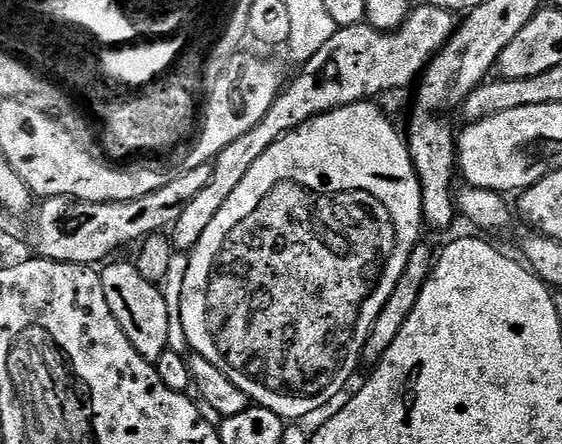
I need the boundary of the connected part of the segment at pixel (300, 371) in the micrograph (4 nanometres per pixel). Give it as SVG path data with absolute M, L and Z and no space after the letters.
M379 103L347 104L333 112L323 112L274 142L274 146L270 146L270 150L266 150L266 154L262 154L250 170L246 170L246 178L242 178L234 194L226 198L226 206L214 214L210 226L206 226L206 234L198 238L198 246L192 249L188 257L178 324L184 327L184 336L192 347L191 351L206 358L206 362L214 362L214 366L218 366L218 370L222 370L222 374L238 386L238 390L248 395L249 401L261 408L269 408L292 422L299 421L296 419L307 412L326 407L351 382L356 367L362 364L370 330L378 314L382 314L382 306L386 306L390 294L394 294L394 286L398 286L398 278L402 278L402 270L406 270L406 262L421 239L420 228L424 218L422 190L408 146L405 137L396 133L395 126L384 117L383 110L376 104Z

